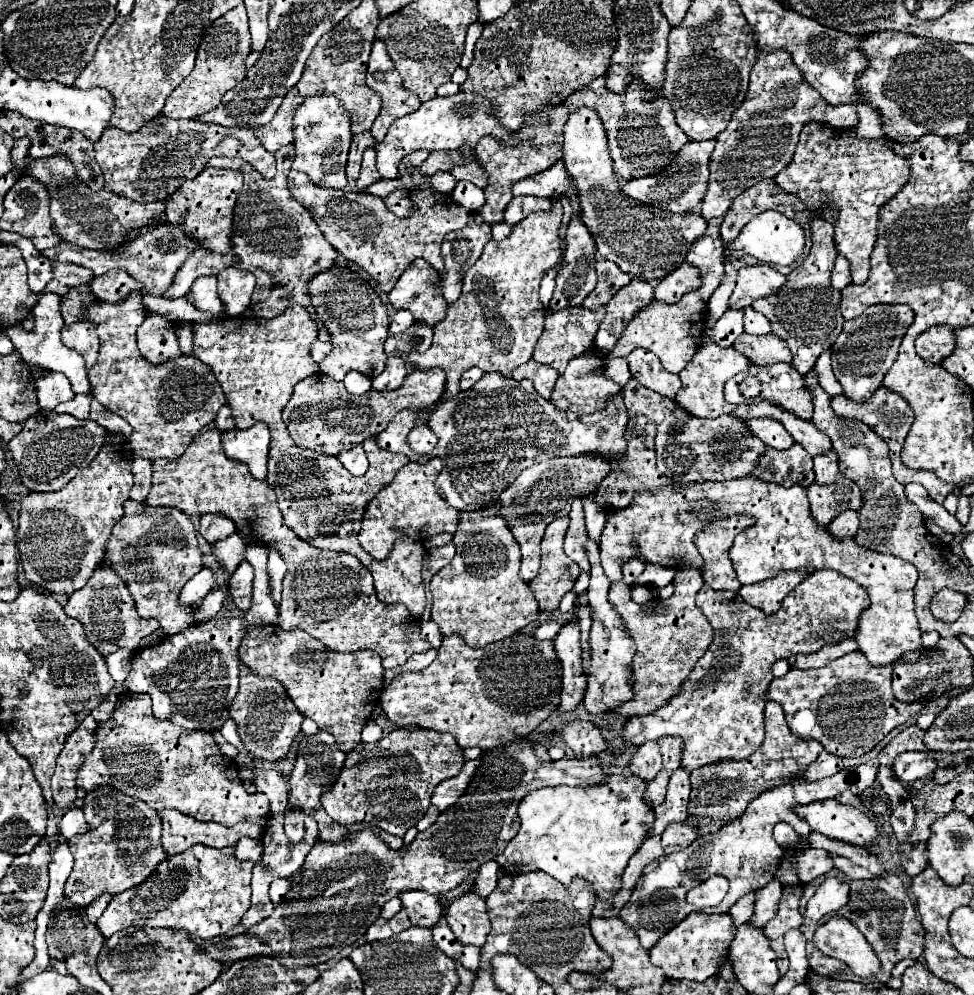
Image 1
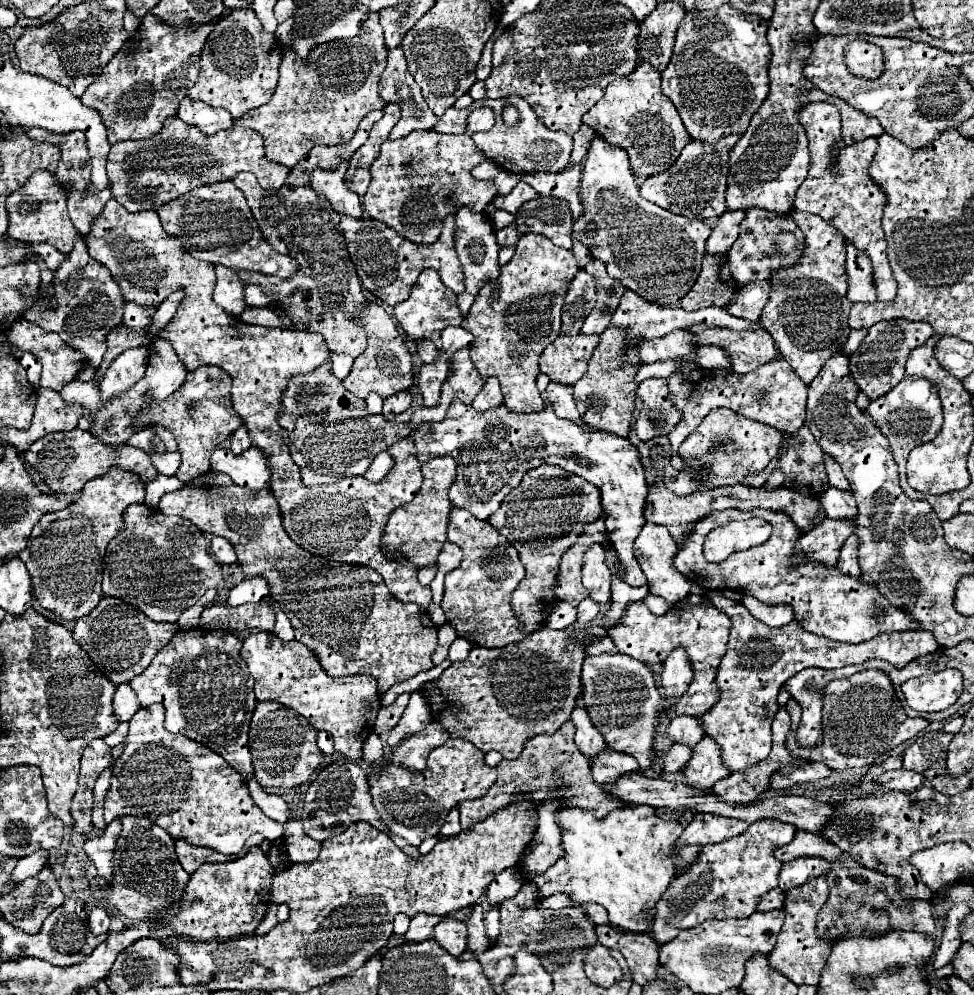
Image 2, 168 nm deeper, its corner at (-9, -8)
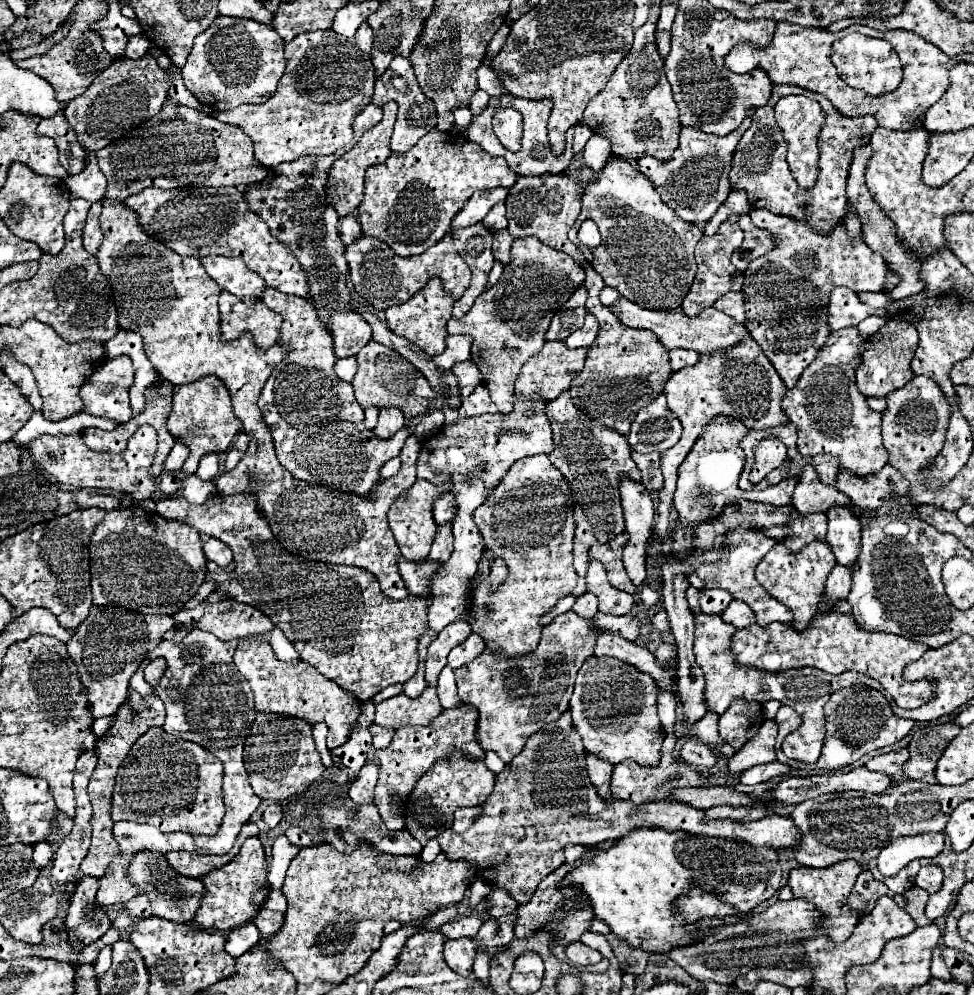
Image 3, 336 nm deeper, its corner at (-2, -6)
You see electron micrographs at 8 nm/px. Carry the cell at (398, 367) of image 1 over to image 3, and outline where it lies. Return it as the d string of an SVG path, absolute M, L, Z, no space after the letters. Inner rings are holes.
M384 406L378 414L378 424L374 428L376 436L378 438L390 438L392 434L396 434L402 426L404 426L404 414L400 408L390 408L390 406Z

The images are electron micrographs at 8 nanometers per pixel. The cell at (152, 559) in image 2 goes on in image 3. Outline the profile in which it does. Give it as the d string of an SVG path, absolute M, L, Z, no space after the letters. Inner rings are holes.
M132 506L132 508L124 508L124 510L116 508L116 510L108 512L106 518L94 530L94 538L90 542L90 574L92 574L94 604L98 604L98 606L108 606L108 604L122 606L122 608L130 608L130 610L136 610L136 612L142 612L142 614L170 614L170 616L174 616L196 594L200 584L206 580L206 556L204 556L204 550L202 550L200 534L192 526L188 526L184 522L178 522L178 520L166 520L158 512L144 510L142 506Z

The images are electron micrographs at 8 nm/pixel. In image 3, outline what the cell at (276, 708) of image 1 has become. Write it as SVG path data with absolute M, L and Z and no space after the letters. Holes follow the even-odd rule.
M256 712L244 744L244 764L254 792L262 800L272 802L284 802L302 794L324 772L324 764L312 740L312 726L304 720L272 712Z

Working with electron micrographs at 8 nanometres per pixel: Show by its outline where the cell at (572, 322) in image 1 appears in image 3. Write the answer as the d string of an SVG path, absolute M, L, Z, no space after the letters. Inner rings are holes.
M546 342L542 352L538 352L536 356L532 356L520 370L520 376L516 380L516 394L522 396L532 396L534 392L540 394L544 400L550 400L554 396L558 396L560 392L564 392L570 382L574 372L580 372L584 368L584 360L586 360L588 348L568 348L564 342Z

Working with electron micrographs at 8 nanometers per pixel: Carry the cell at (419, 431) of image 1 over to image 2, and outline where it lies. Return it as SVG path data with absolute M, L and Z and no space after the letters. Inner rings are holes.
M525 234L521 236L515 256L509 264L501 266L501 274L495 282L489 282L481 288L475 304L471 306L469 318L463 318L461 328L469 330L475 336L475 344L471 348L471 360L481 376L497 376L499 380L503 404L517 414L531 414L537 410L545 410L543 398L535 386L535 378L539 374L539 356L547 344L551 344L561 330L561 306L565 294L569 290L571 280L579 272L579 264L571 250L563 250L553 246L549 238L541 234Z

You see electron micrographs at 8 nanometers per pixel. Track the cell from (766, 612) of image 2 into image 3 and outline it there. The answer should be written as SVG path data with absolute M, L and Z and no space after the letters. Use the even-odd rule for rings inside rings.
M732 600L730 606L722 612L722 618L730 624L734 624L736 628L746 628L750 624L756 622L754 610L748 608L748 604L742 604L740 600Z

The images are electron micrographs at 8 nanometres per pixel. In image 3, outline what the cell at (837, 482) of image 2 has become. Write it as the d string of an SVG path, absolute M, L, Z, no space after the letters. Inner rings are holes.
M884 466L878 474L872 474L868 478L856 478L854 474L846 472L844 468L838 470L834 488L840 490L850 498L854 512L860 514L866 508L878 508L882 506L882 500L890 494L896 496L908 496L908 480L898 474L896 468Z

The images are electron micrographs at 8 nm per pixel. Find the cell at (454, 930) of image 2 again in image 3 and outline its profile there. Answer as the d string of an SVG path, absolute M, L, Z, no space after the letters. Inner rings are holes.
M446 938L444 940L446 964L460 976L470 976L474 956L476 956L476 944L472 938Z

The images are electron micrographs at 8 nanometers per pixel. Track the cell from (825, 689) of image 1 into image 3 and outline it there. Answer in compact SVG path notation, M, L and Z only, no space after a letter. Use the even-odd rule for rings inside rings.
M862 684L836 690L830 696L830 700L826 702L824 714L826 714L824 750L822 750L818 762L808 764L808 762L798 762L798 760L784 758L784 754L780 750L780 744L788 736L788 730L798 728L798 724L800 724L800 716L790 706L784 706L784 704L780 706L780 710L778 710L776 718L774 718L778 722L778 736L776 736L778 750L776 750L776 754L778 754L780 762L784 762L784 764L788 764L792 768L800 768L800 770L838 770L838 768L854 764L856 760L860 760L862 756L866 756L866 754L870 754L874 750L880 750L884 746L890 746L890 744L894 744L898 740L902 740L912 730L912 726L916 724L914 720L898 718L894 714L894 710L892 710L890 702L882 696L882 692L872 690L868 686L862 686Z

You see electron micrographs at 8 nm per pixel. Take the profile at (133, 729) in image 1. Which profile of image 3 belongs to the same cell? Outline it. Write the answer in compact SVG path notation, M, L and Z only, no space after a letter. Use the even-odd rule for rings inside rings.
M152 726L134 742L134 746L130 748L130 752L126 754L118 768L110 816L112 820L132 820L140 824L150 824L166 834L188 832L194 836L196 834L214 836L226 814L222 778L224 778L222 764L218 764L218 758L212 756L212 752L194 742L178 740L176 736L164 732L160 726Z

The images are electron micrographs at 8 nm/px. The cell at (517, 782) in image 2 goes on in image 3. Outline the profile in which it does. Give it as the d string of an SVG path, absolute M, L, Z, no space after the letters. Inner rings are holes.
M568 710L554 724L534 732L524 750L496 774L492 794L480 804L482 814L474 818L464 834L453 836L448 829L437 836L441 850L452 860L474 860L478 864L478 878L502 886L518 904L526 904L538 884L564 864L562 850L566 844L598 846L604 840L624 836L638 824L748 842L754 848L766 846L774 850L792 850L802 840L802 832L786 816L772 814L750 824L736 820L712 820L710 824L702 824L702 810L680 802L660 800L636 806L620 798L604 800L586 776L582 752L582 738Z

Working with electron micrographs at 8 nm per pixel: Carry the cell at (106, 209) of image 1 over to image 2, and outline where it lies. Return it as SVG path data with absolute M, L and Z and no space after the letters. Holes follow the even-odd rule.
M107 202L101 216L93 222L93 230L85 242L91 258L101 262L121 286L125 302L137 302L137 306L161 306L161 302L165 302L173 292L183 290L177 314L169 324L165 324L165 328L157 328L151 322L149 338L167 340L187 372L213 364L231 376L231 396L239 400L233 402L233 408L243 418L253 446L261 448L269 458L269 488L279 502L283 528L289 538L303 550L313 550L327 560L361 564L377 570L397 600L415 602L427 610L431 604L431 590L419 584L417 568L409 562L389 558L381 550L381 536L389 514L401 504L407 504L423 482L413 440L405 438L389 450L395 458L395 468L377 484L355 476L341 478L333 484L305 486L301 482L299 466L291 460L287 432L277 422L281 392L291 376L311 372L329 358L331 352L323 336L303 330L249 326L239 318L225 314L225 310L213 302L215 266L187 254L181 242L163 230L161 220L153 210L127 212L119 202Z

